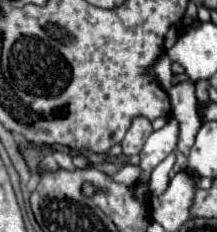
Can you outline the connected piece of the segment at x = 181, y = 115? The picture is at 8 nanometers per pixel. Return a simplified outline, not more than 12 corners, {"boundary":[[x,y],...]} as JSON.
{"boundary":[[195,85],[169,89],[171,115],[179,123],[177,149],[189,155],[201,127]]}

